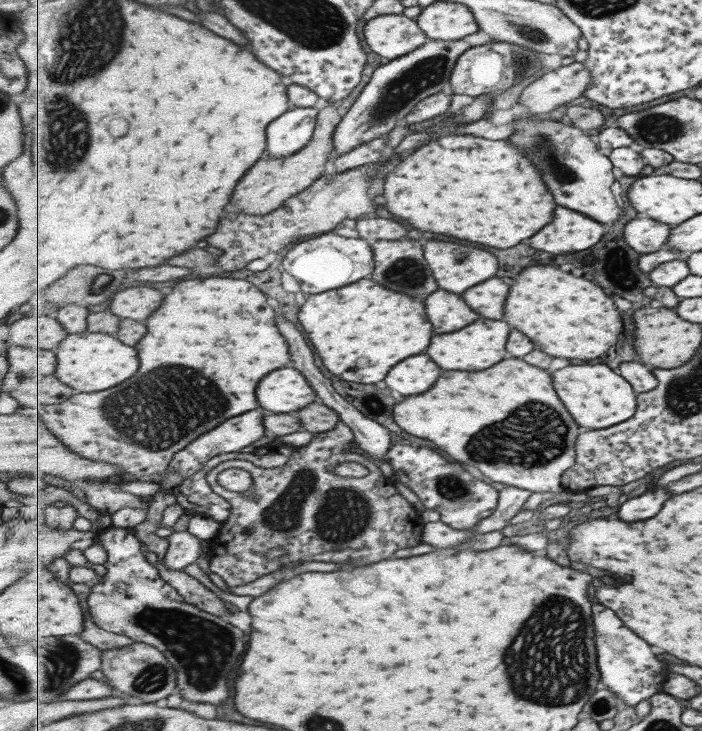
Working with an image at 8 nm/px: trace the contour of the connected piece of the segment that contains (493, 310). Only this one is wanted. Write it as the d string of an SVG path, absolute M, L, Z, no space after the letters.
M491 278L487 284L479 284L479 288L473 288L463 296L467 296L467 304L471 304L475 312L483 314L485 318L503 320L509 292L511 292L509 284L505 284L501 278Z

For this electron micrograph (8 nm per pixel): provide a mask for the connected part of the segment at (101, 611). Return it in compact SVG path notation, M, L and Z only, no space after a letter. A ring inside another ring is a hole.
M110 526L100 532L98 542L107 549L109 558L105 564L107 574L92 586L88 598L86 610L93 621L105 630L150 644L165 653L178 669L178 688L183 699L215 706L229 700L249 636L231 622L184 602L178 589L159 576L155 564L147 562L143 542L128 528Z

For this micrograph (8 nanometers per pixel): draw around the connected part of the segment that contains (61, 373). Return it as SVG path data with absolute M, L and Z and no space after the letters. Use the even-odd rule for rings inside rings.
M83 332L69 336L63 340L55 350L58 356L58 366L55 375L61 382L71 388L77 388L78 392L92 393L109 390L113 386L123 384L125 380L133 378L139 370L139 354L135 348L123 344L121 340L101 334L101 332Z

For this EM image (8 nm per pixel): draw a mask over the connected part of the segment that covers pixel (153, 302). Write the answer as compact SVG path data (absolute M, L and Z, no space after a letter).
M147 286L129 288L117 292L114 296L115 298L111 300L111 308L108 306L107 310L109 312L113 310L121 318L133 318L133 320L147 320L155 310L161 308L165 300L165 294L161 290Z

